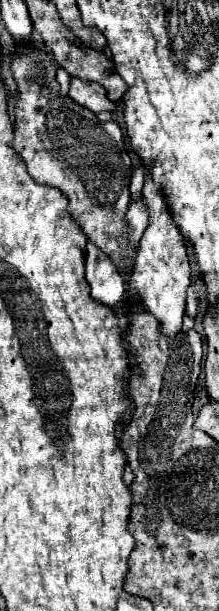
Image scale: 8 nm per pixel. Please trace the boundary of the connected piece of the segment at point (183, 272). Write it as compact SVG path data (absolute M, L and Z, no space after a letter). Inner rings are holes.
M147 179L143 185L143 197L145 205L149 207L149 225L139 241L133 273L129 275L129 289L143 305L143 309L161 321L163 333L167 337L173 337L181 331L181 319L185 313L185 291L191 285L189 245L187 239L179 233L171 211L167 211L163 193L159 193L159 187L151 179Z

